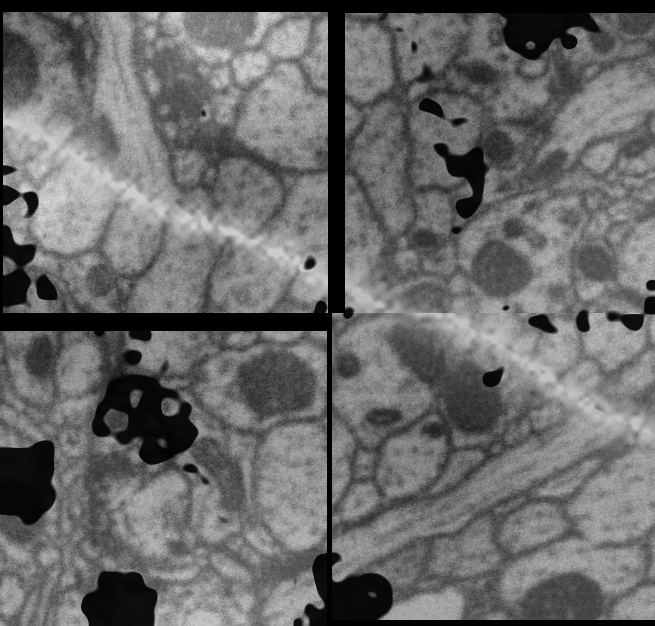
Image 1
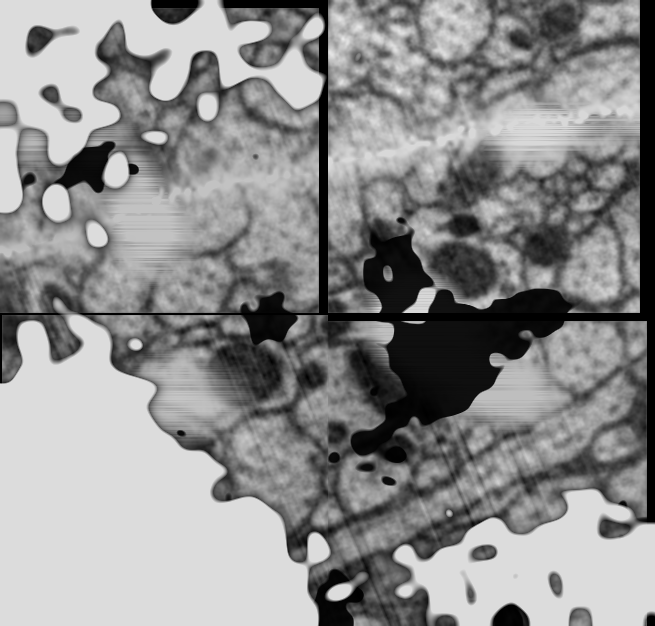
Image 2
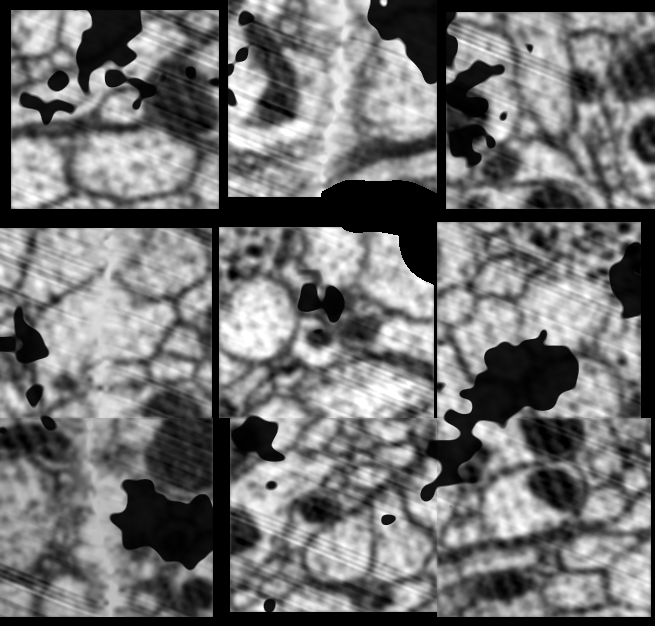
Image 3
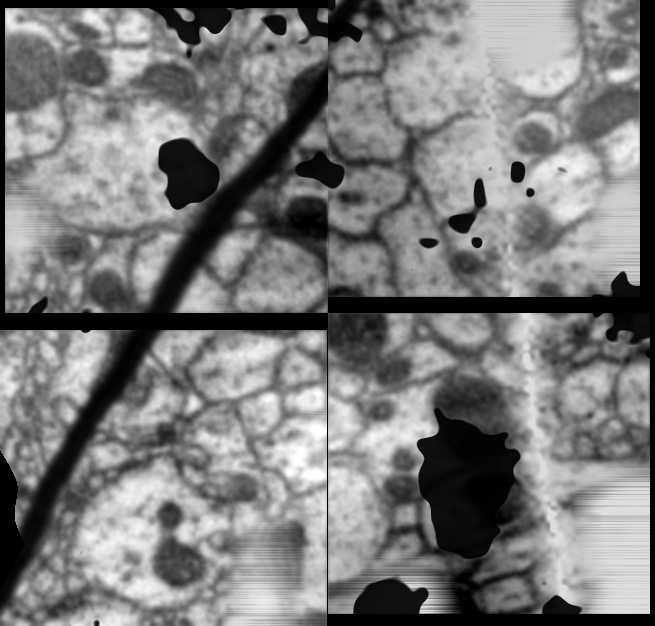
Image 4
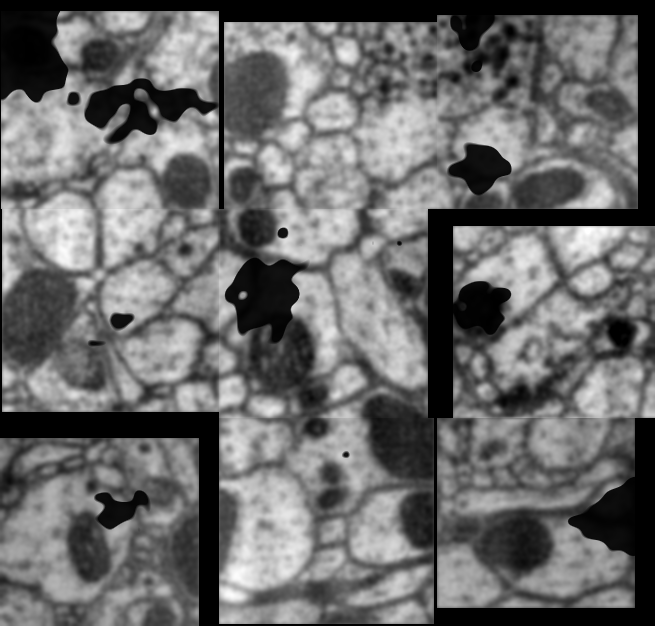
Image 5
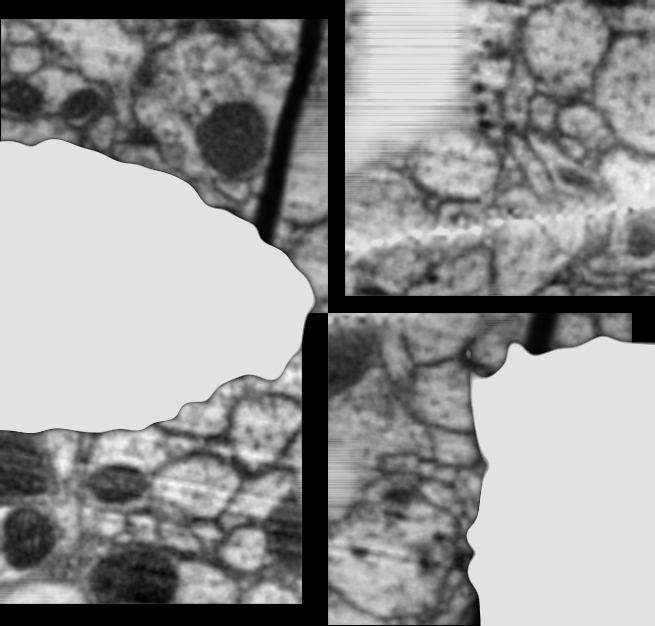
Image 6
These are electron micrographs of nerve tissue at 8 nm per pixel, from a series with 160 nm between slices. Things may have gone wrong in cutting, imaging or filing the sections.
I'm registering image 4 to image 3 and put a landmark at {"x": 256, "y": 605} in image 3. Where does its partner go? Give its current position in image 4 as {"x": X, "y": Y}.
{"x": 591, "y": 369}

